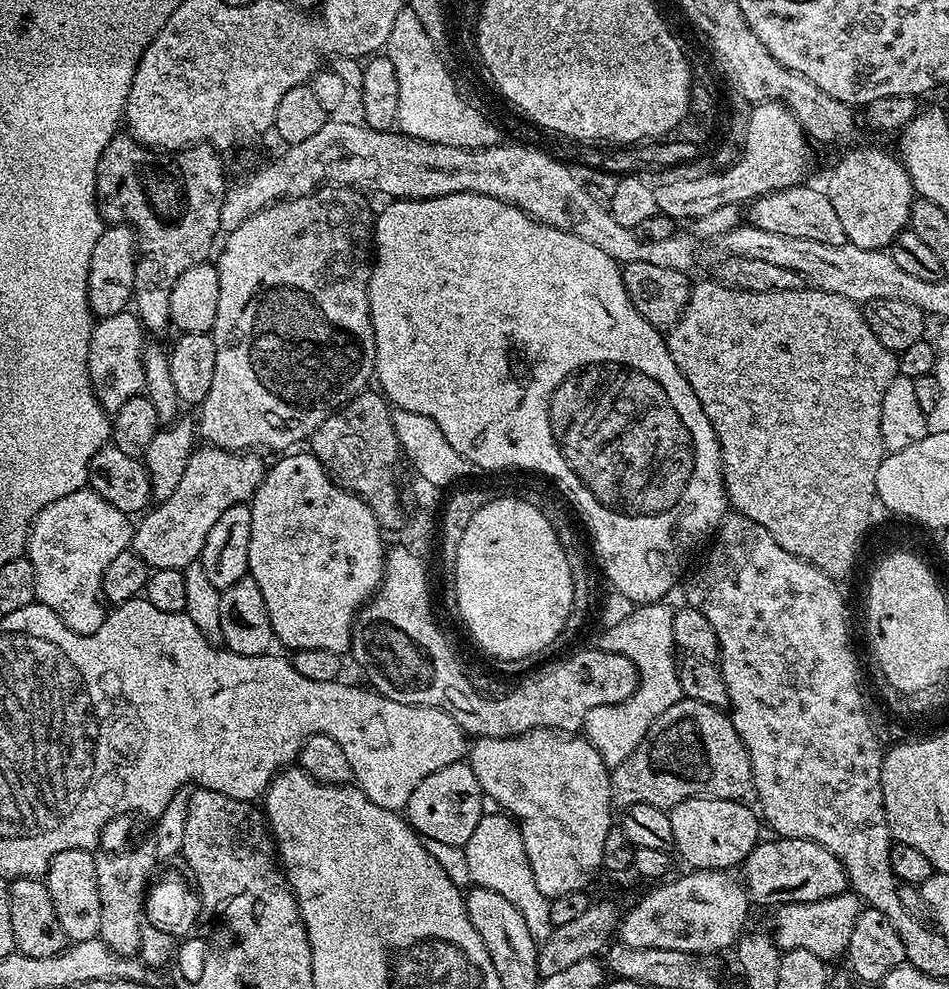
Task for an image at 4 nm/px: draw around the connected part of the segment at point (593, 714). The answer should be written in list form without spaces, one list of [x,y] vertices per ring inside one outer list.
[[[666,602],[639,605],[630,616],[618,626],[610,626],[601,631],[598,646],[607,652],[622,654],[634,662],[640,683],[634,694],[621,704],[594,706],[584,719],[583,735],[602,754],[602,762],[609,769],[618,767],[646,738],[651,726],[670,706],[680,699],[680,673],[678,671],[678,649],[674,638],[675,609]]]

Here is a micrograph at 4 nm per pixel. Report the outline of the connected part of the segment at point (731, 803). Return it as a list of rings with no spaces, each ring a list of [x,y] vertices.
[[[690,798],[686,802],[678,802],[668,812],[670,826],[674,826],[674,848],[692,870],[732,870],[732,867],[743,865],[747,856],[752,853],[761,839],[762,820],[755,811],[748,809],[747,803],[739,800],[719,800],[718,798]]]

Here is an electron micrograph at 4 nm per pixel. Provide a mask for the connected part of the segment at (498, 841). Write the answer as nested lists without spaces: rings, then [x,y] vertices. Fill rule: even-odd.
[[[485,814],[478,822],[474,834],[462,845],[466,854],[466,862],[470,865],[472,884],[478,888],[494,890],[494,894],[502,894],[506,902],[511,902],[522,914],[522,919],[530,930],[530,934],[538,942],[543,942],[553,930],[550,908],[551,899],[538,890],[534,883],[534,872],[530,870],[530,858],[526,858],[526,846],[522,842],[519,823],[511,815]]]

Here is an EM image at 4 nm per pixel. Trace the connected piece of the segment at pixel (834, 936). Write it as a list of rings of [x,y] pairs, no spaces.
[[[851,891],[818,902],[781,904],[775,909],[776,925],[770,928],[770,932],[784,952],[801,948],[810,950],[810,954],[818,954],[818,958],[826,962],[833,962],[832,960],[838,959],[839,956],[841,959],[847,953],[850,934],[861,911],[862,901]]]

